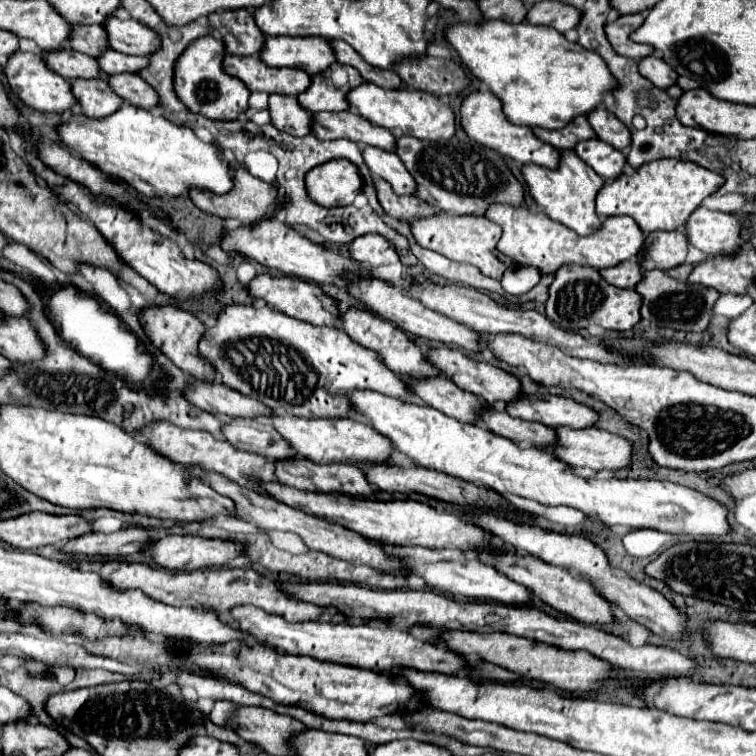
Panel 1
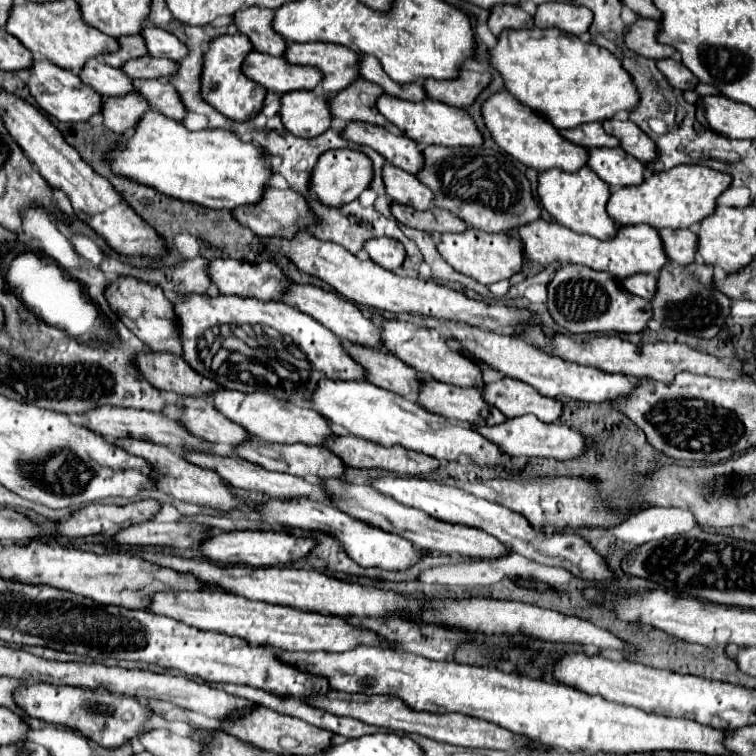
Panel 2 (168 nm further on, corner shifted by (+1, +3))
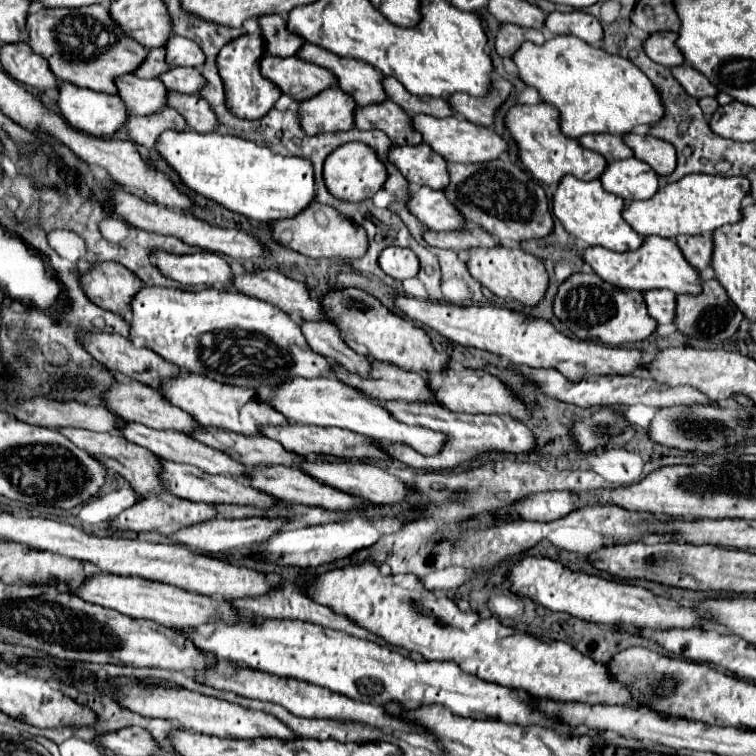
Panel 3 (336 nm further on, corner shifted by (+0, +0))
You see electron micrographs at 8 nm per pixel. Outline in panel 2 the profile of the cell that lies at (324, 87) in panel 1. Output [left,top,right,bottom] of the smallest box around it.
[329,78,389,126]

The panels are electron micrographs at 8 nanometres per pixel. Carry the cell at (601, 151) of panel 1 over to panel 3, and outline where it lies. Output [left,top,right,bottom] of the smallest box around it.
[600,157,658,201]

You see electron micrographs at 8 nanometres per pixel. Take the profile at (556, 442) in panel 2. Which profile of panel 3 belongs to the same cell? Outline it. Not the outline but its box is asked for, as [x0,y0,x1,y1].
[378,401,534,471]

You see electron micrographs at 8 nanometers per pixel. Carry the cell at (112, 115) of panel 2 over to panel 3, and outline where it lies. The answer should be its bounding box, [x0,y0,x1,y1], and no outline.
[126,107,188,149]

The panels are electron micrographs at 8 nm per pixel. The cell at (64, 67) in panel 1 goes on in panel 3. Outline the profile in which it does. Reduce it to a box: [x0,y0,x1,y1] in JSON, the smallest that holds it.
[116,75,168,115]

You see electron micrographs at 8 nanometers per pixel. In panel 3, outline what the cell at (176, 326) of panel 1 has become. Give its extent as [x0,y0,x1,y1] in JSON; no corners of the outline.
[80,261,142,315]

